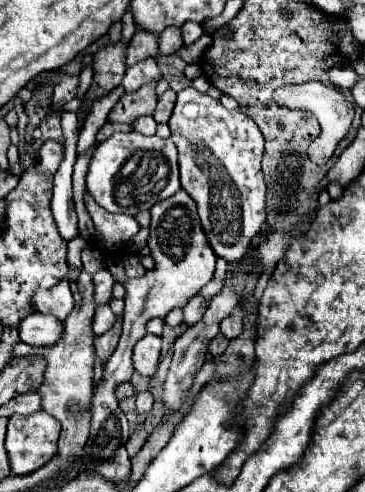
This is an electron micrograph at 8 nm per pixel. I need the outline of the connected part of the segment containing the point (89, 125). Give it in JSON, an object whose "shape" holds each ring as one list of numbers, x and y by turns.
{"shape":[[118,87,118,89,114,89,110,95,106,95,106,97,102,97,102,99,96,99,96,101,94,101,92,111,88,113,86,123,84,123,82,131,80,131,80,139,78,139,78,147,76,147,76,153,78,153,78,155,84,155,84,153,96,143,94,137,96,137,98,129,106,123,110,109,114,107,114,103,116,103,122,95,124,95,124,89]]}

